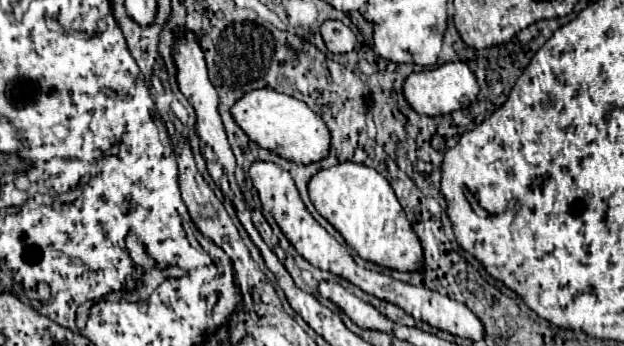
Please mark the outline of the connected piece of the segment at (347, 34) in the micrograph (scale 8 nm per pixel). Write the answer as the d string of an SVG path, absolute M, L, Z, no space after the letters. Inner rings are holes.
M326 20L324 22L324 36L322 38L326 42L326 48L334 54L352 52L356 46L354 32L338 20Z

